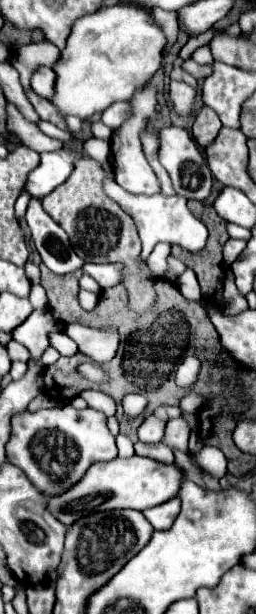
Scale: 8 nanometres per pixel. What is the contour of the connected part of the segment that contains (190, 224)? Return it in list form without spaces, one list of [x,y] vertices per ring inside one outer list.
[[[106,181],[104,191],[134,219],[138,233],[140,233],[140,241],[142,241],[142,259],[148,259],[154,245],[160,241],[166,241],[170,245],[180,245],[186,251],[204,249],[206,239],[208,239],[208,229],[202,221],[198,221],[190,213],[184,197],[180,197],[180,195],[172,195],[172,197],[166,197],[166,195],[150,195],[150,197],[134,195],[134,193],[124,191],[120,185],[116,185],[116,181]]]

